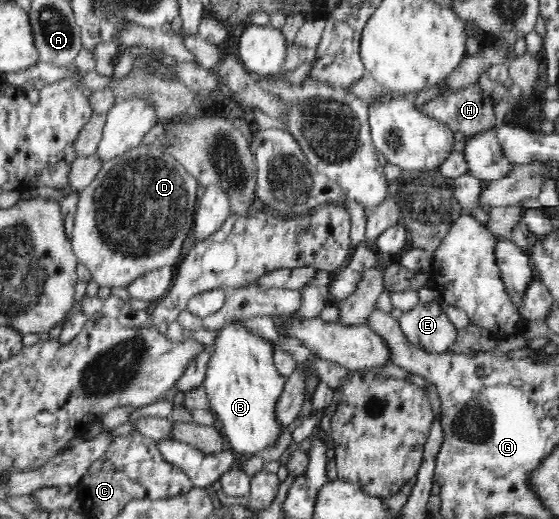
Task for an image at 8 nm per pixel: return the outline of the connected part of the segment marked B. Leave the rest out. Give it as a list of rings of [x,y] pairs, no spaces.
[[[242,322],[225,323],[217,331],[214,339],[214,349],[207,365],[205,379],[202,383],[210,400],[211,409],[217,419],[221,433],[224,435],[225,445],[234,451],[237,457],[251,458],[272,449],[286,427],[276,418],[276,405],[282,395],[285,379],[278,373],[272,359],[272,341],[250,332]]]

